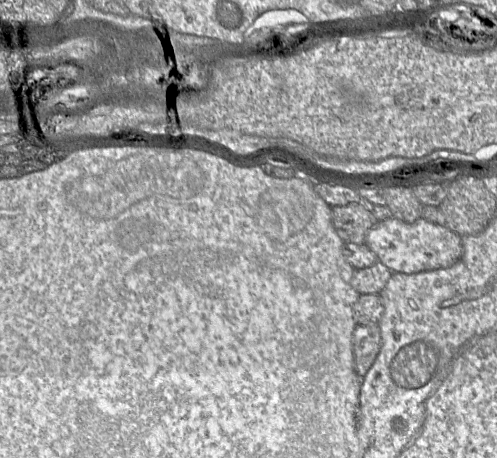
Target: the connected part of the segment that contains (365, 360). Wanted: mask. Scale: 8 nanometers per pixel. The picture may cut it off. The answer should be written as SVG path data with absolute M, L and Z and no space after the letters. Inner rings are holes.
M378 323L357 325L353 332L355 370L364 377L381 348L381 333Z

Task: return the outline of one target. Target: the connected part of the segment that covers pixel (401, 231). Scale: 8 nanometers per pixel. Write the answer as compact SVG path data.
M394 217L378 221L366 234L365 245L391 272L414 274L448 267L463 253L461 236L424 218L404 222Z

